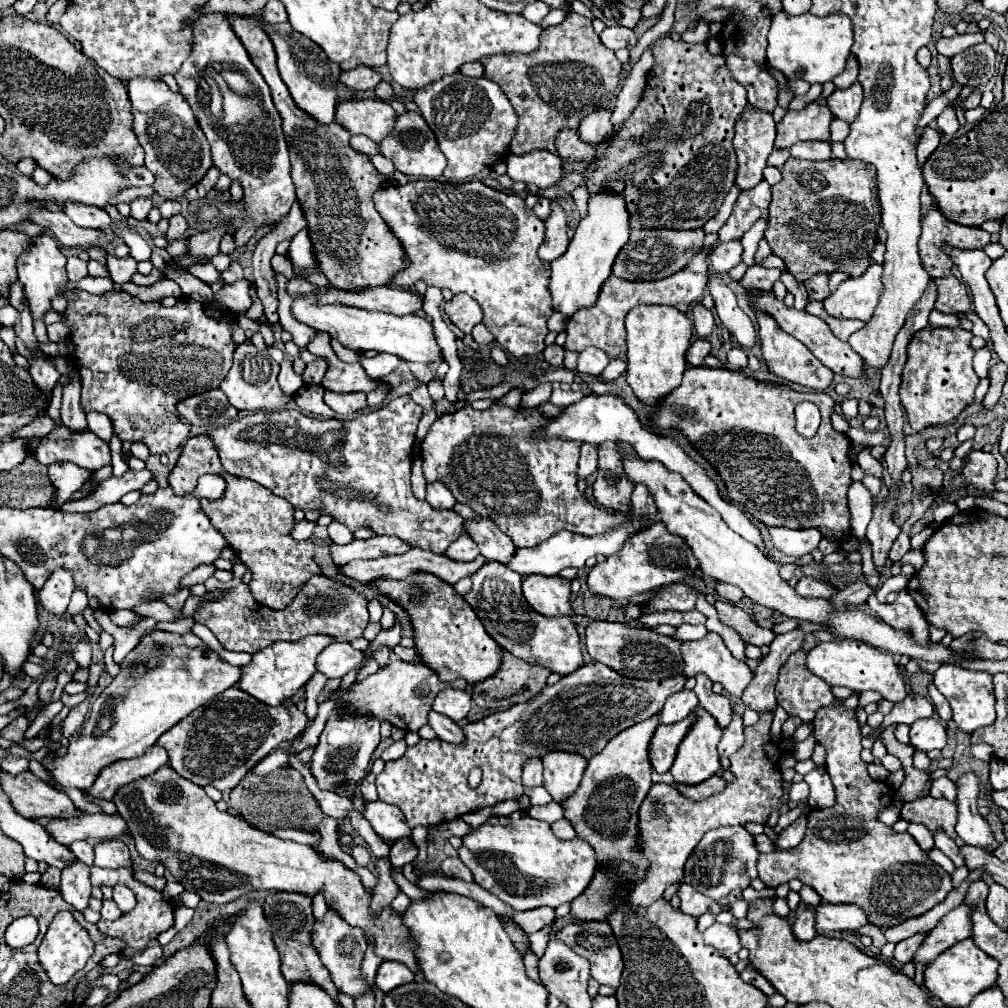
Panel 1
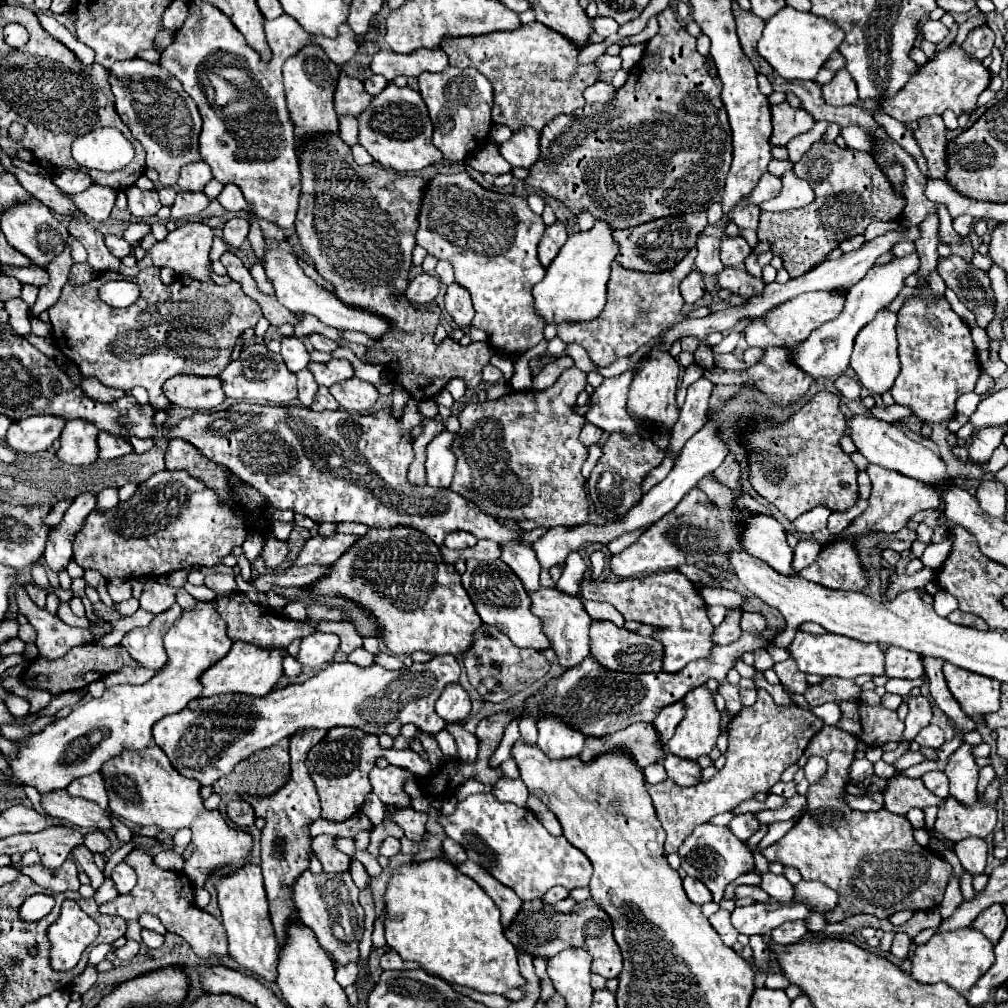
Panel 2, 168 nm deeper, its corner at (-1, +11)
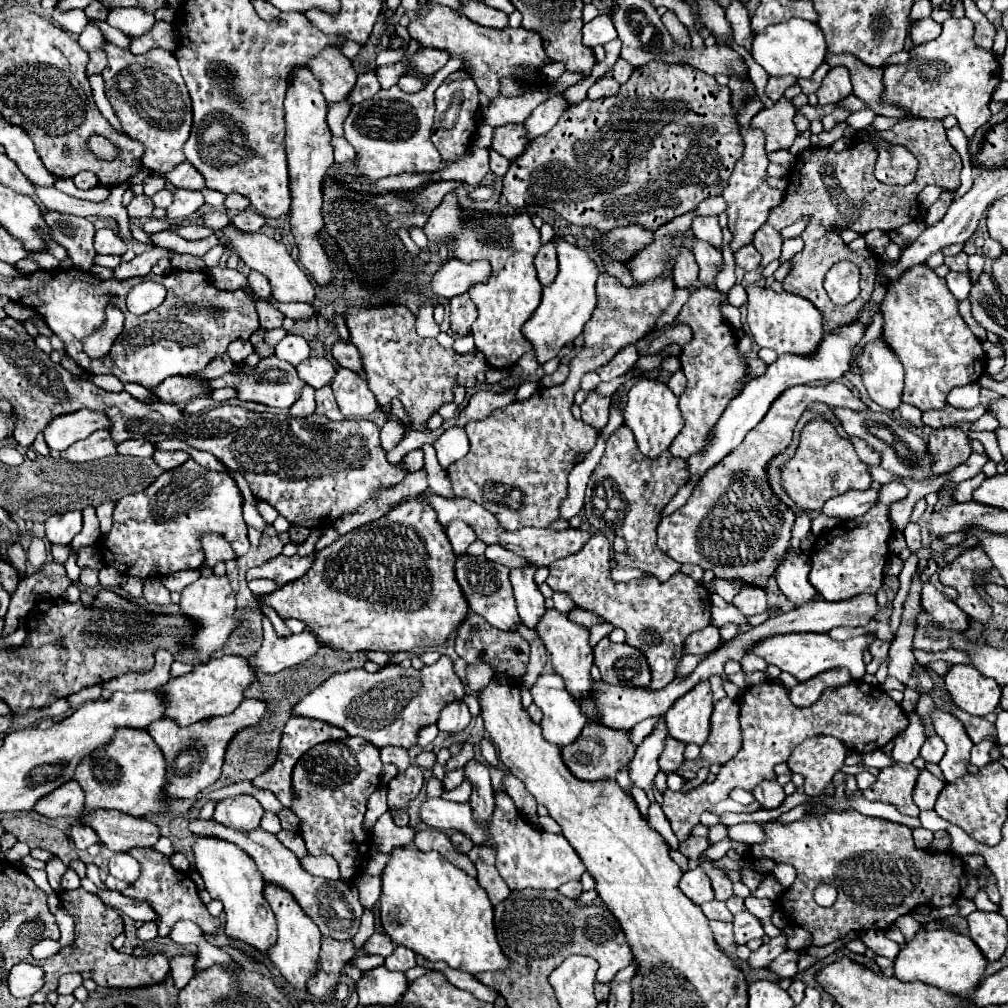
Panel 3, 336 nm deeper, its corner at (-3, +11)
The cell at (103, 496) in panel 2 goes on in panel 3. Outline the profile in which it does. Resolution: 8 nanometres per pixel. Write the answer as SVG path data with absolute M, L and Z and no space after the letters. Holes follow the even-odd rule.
M87 506L83 510L83 530L73 538L71 542L71 552L75 556L79 556L79 550L81 548L87 548L87 546L95 546L97 540L101 538L101 532L99 532L99 518L97 518L97 512L93 506Z

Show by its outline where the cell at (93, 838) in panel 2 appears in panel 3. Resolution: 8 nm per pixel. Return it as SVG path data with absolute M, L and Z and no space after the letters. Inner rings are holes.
M75 824L71 828L71 840L73 840L75 848L87 850L91 844L97 844L99 838L97 838L97 832L91 826L87 826L87 824Z

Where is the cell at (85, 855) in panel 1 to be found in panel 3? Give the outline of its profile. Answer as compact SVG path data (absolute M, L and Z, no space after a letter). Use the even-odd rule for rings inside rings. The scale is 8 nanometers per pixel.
M53 856L51 860L47 860L47 868L45 868L45 872L47 872L47 876L49 876L49 884L51 884L51 888L53 888L55 892L61 890L61 886L59 886L59 876L63 876L65 870L67 870L67 866L61 862L61 858Z

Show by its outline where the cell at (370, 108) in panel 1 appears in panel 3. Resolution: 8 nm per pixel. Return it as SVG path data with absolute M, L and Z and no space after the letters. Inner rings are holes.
M323 50L315 62L309 62L311 72L323 82L323 96L327 102L347 100L349 92L357 82L357 74L351 66L351 60L341 54L341 50Z

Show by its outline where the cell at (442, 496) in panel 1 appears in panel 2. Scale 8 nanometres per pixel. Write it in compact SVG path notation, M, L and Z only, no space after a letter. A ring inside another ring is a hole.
M441 432L427 446L427 484L433 488L449 488L453 472L455 472L455 454L451 450L455 434Z

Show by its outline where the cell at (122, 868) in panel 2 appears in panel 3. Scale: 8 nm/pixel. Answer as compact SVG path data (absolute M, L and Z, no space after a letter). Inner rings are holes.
M115 854L109 860L109 872L127 884L133 884L139 878L139 862L135 862L129 854Z

